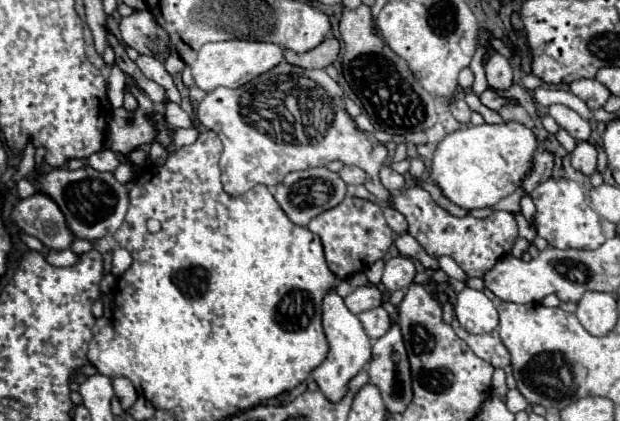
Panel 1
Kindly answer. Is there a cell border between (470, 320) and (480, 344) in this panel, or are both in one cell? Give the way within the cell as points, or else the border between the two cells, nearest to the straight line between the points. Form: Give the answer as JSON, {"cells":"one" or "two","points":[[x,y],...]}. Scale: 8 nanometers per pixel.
{"cells":"two","points":[[457,319],[459,320],[461,327],[463,327],[465,331],[468,331],[473,335],[484,335],[485,333],[490,333],[491,331],[493,331]]}

